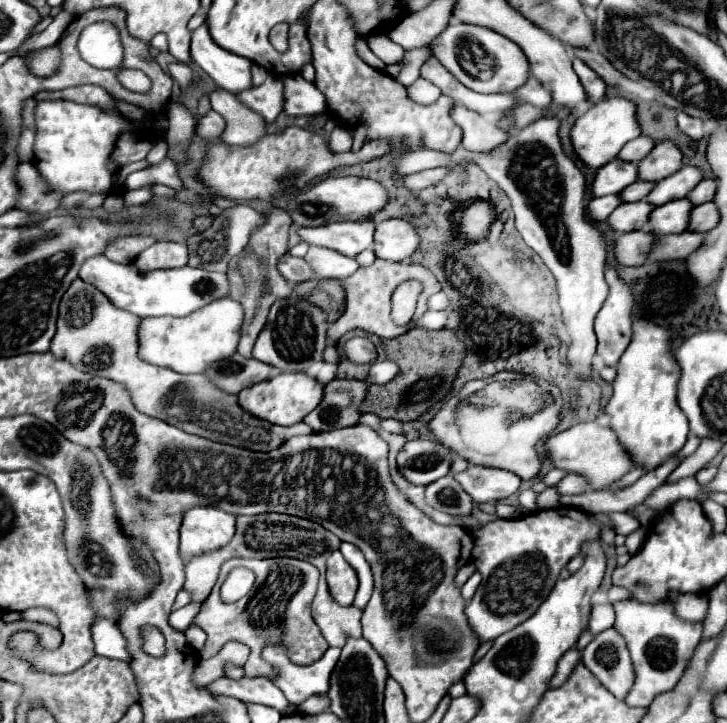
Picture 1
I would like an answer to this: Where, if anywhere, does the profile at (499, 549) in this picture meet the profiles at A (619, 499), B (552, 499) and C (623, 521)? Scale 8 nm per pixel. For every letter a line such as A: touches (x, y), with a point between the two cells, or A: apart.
A: touches (582, 510)
B: touches (549, 508)
C: touches (610, 520)

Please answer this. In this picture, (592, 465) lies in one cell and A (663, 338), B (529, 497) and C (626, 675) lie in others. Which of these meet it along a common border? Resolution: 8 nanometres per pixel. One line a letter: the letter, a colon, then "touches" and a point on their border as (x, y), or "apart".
A: touches (622, 443)
B: apart
C: apart

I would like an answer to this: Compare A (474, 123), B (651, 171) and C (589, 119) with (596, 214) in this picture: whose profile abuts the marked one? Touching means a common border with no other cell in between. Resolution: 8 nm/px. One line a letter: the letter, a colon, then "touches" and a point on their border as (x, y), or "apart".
A: apart
B: apart
C: apart

